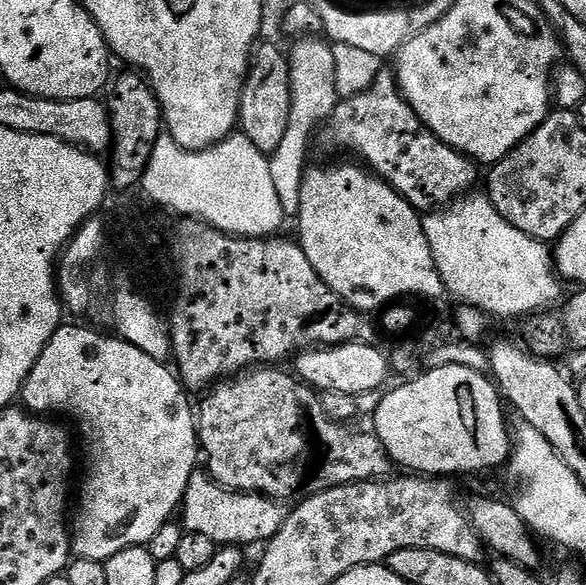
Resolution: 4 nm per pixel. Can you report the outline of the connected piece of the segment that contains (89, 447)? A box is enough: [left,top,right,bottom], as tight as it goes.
[20,323,199,561]

